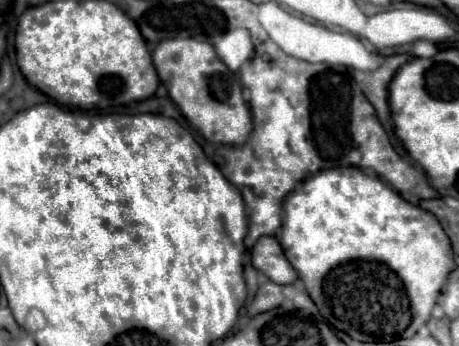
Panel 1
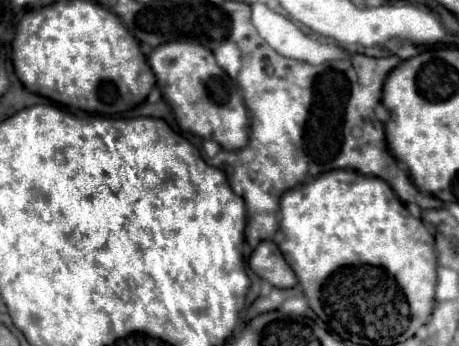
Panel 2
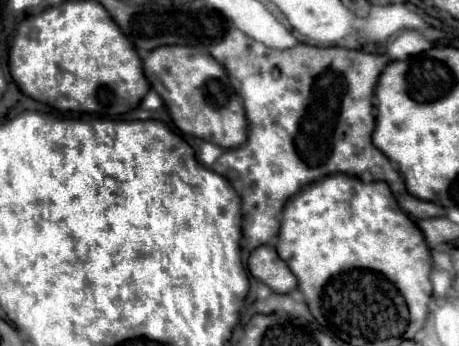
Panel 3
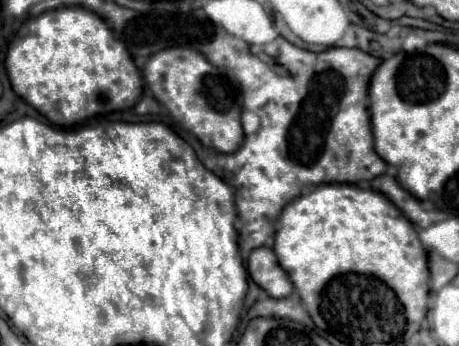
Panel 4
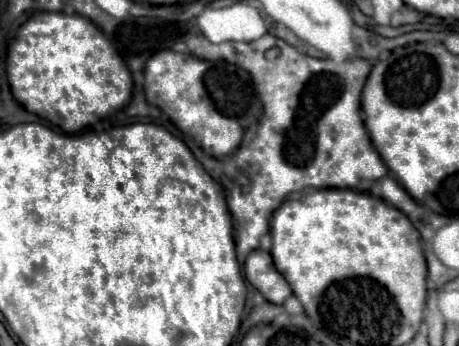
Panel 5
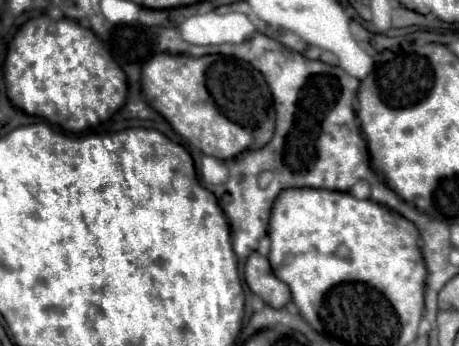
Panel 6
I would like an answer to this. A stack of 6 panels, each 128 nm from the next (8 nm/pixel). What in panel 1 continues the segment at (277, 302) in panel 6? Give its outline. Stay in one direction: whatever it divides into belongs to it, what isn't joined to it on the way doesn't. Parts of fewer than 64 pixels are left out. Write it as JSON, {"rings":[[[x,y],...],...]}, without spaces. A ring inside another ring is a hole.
{"rings":[[[262,236],[252,248],[252,264],[276,284],[292,284],[298,272],[286,260],[280,242],[274,236]]]}

